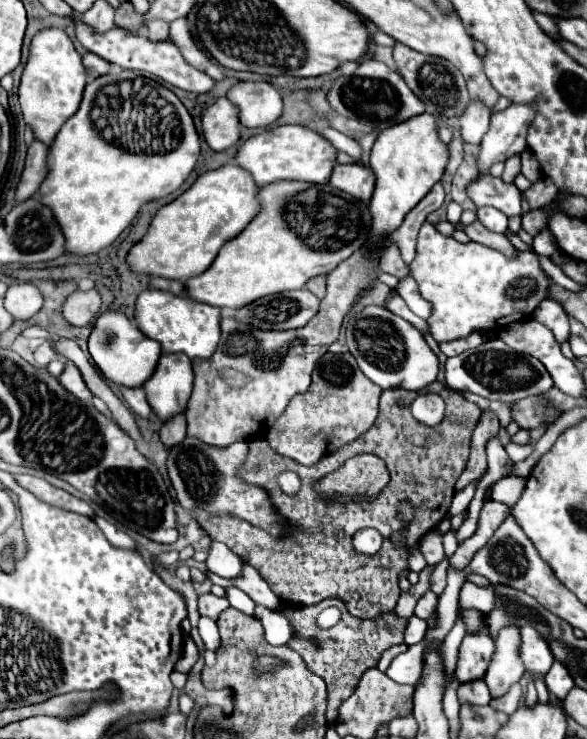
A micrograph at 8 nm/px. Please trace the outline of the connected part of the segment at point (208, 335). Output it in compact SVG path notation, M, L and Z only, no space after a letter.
M145 289L135 303L135 321L141 333L161 343L161 353L185 353L193 359L211 359L219 343L219 321L221 311L217 307L191 301L189 297L179 297L155 289Z

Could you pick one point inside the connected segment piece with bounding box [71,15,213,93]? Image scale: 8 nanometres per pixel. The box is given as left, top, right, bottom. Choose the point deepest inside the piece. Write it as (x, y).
(119, 46)

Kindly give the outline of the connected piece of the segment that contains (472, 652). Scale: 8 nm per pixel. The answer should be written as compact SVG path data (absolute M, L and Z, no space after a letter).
M483 627L477 635L465 635L461 649L459 649L459 661L455 669L455 677L459 683L483 679L487 665L491 663L493 653L493 641L487 635L487 629Z

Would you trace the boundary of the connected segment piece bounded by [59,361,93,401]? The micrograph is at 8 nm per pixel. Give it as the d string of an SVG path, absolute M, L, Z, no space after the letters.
M71 361L67 363L65 371L59 375L59 381L61 381L61 385L63 385L67 391L71 391L71 393L73 393L75 397L79 397L81 401L87 401L87 399L93 397L93 393L87 391L87 385L83 385L83 377L81 377L79 369L75 369L75 365L71 365Z

